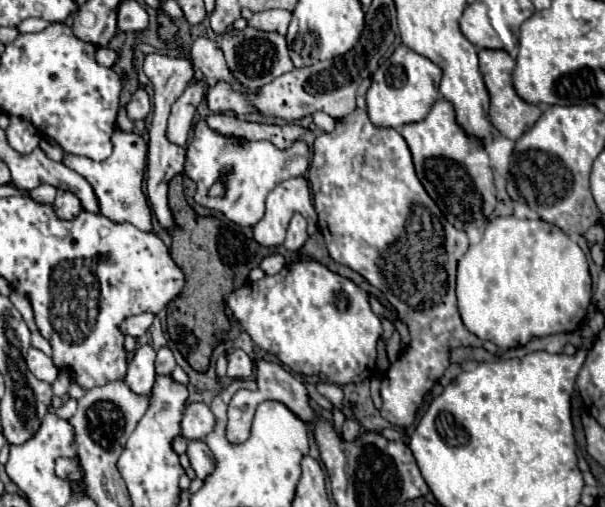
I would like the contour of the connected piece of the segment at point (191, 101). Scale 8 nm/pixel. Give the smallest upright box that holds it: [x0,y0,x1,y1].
[167,80,207,146]

